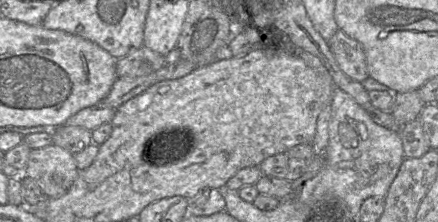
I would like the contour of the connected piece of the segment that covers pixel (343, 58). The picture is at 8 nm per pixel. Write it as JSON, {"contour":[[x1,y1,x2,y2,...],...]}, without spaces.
{"contour":[[338,29,328,41,328,45,339,67,346,75,358,82,369,77,366,55,357,40]]}

